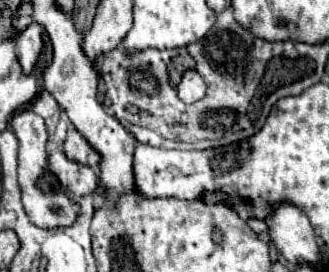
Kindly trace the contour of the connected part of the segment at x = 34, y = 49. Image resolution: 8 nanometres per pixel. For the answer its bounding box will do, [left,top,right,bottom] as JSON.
[16,23,42,75]

